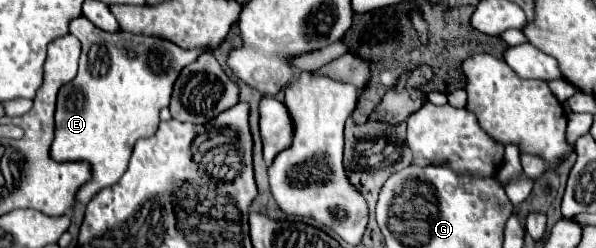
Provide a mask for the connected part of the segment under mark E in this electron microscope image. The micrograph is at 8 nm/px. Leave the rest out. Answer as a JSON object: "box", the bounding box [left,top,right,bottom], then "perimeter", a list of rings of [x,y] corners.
{"box":[50,17,200,205],"perimeter":[[[76,17],[70,23],[70,33],[76,35],[82,43],[82,55],[80,55],[80,69],[74,81],[66,83],[58,91],[56,101],[56,115],[54,115],[54,141],[50,145],[50,157],[54,161],[72,163],[72,161],[86,161],[92,167],[92,179],[84,187],[80,187],[75,196],[75,203],[87,205],[104,187],[114,185],[126,171],[132,147],[138,139],[152,137],[160,123],[160,109],[168,105],[172,85],[176,81],[176,75],[182,71],[184,65],[190,65],[200,53],[198,51],[184,51],[170,41],[144,37],[144,35],[132,35],[126,31],[120,33],[106,33],[98,27],[94,27],[88,19]]]}

